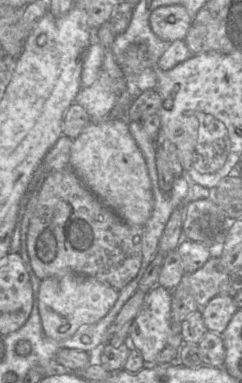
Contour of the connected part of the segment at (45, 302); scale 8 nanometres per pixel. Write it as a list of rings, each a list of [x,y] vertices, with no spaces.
[[[74,273],[42,280],[39,286],[38,308],[45,335],[56,341],[70,338],[79,328],[102,319],[114,306],[118,295],[119,291],[111,286]]]

